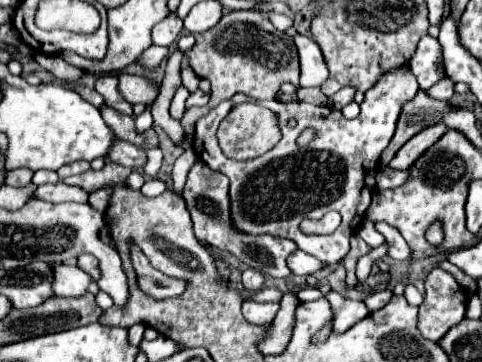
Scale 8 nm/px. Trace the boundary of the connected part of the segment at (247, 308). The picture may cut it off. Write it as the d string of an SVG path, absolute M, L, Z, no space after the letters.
M250 299L242 303L242 315L252 325L268 325L278 313L278 309L280 309L280 303L256 303Z

